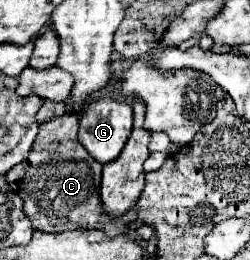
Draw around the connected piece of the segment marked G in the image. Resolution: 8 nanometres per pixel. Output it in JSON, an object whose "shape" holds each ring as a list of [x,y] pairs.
{"shape":[[[95,99],[91,101],[85,111],[81,113],[79,119],[79,141],[83,143],[83,147],[89,151],[89,155],[99,161],[99,163],[111,163],[119,157],[119,153],[123,151],[129,135],[131,135],[131,127],[133,127],[133,109],[129,103],[125,101],[115,101],[115,99]]]}

